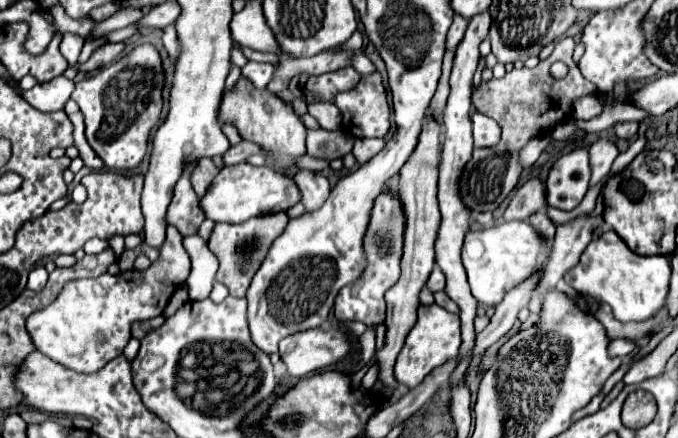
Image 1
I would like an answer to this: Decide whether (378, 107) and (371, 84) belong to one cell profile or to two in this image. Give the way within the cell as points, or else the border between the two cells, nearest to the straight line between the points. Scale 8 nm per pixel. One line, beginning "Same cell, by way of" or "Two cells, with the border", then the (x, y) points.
Same cell, by way of (370, 96)

